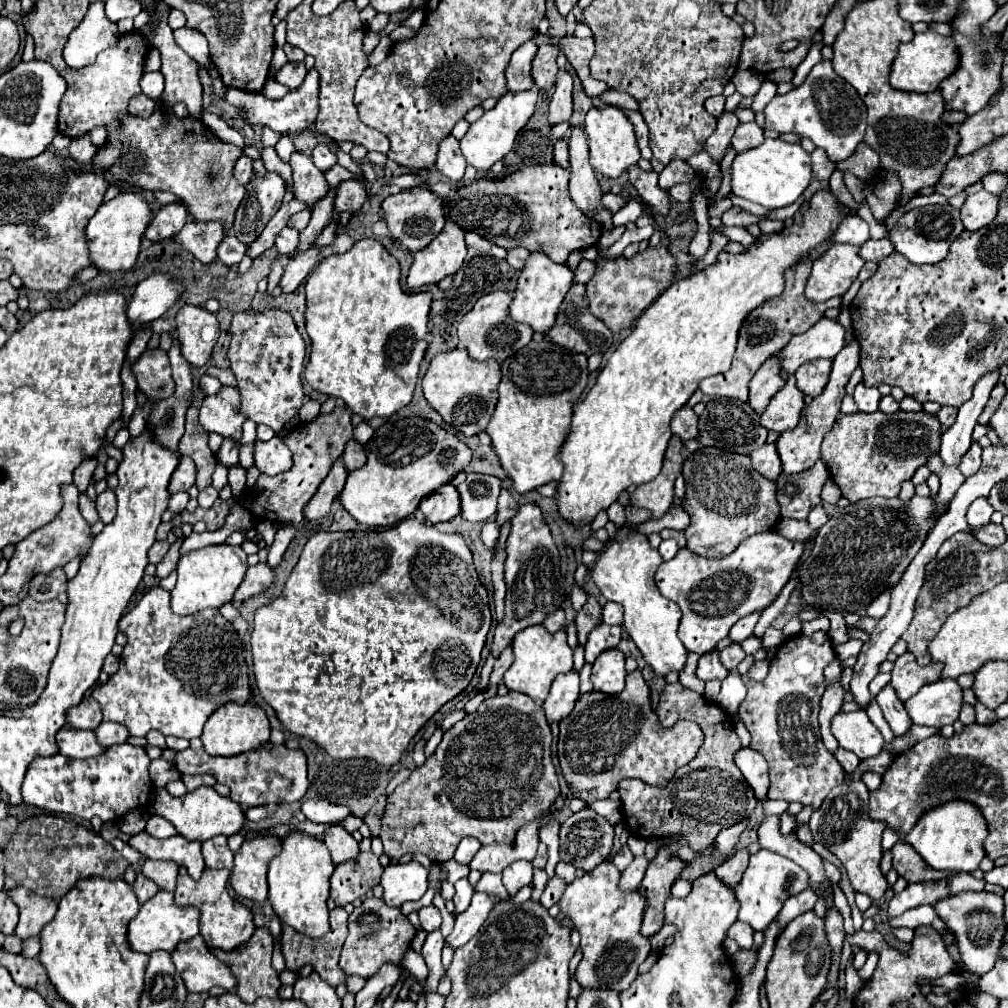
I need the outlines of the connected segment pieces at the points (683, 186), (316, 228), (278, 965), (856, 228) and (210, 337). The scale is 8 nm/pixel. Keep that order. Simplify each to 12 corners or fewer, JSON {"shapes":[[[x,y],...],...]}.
{"shapes":[[[687,183],[669,189],[675,201],[691,201],[693,189]],[[335,189],[315,203],[309,225],[301,231],[299,249],[309,249],[331,223]],[[279,939],[273,941],[272,965],[282,972],[286,969]],[[849,213],[831,235],[829,243],[863,245],[869,225]],[[203,307],[177,313],[183,357],[203,367],[219,339],[219,321]]]}

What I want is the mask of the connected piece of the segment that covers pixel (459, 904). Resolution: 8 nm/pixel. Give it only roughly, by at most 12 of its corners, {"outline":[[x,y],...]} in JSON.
{"outline":[[467,879],[455,883],[453,915],[463,913],[473,897],[473,887]]}

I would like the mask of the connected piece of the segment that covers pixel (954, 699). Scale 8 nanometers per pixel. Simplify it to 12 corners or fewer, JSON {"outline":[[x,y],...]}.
{"outline":[[955,679],[923,685],[905,701],[915,725],[959,719],[963,689]]}

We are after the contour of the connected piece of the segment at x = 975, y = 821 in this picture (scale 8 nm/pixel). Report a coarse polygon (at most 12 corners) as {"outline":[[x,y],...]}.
{"outline":[[951,799],[925,811],[905,841],[939,871],[985,857],[979,807]]}

